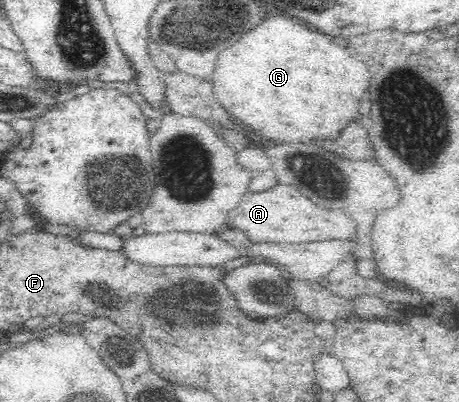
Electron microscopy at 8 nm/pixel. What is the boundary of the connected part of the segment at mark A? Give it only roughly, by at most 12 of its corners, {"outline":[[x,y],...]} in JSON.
{"outline":[[298,189],[246,193],[227,226],[254,243],[352,241],[340,209]]}

